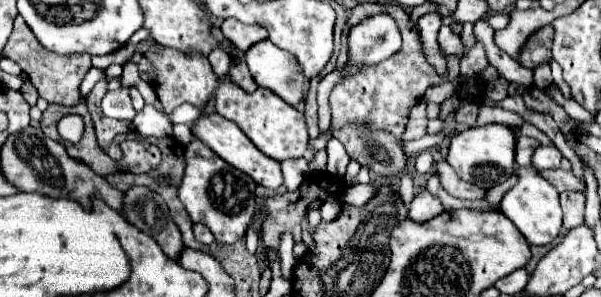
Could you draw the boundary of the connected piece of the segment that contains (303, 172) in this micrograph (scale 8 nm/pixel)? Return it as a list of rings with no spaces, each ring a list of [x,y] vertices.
[[[298,158],[298,160],[282,162],[282,172],[284,172],[284,186],[288,190],[296,190],[306,180],[310,170],[306,158]]]

